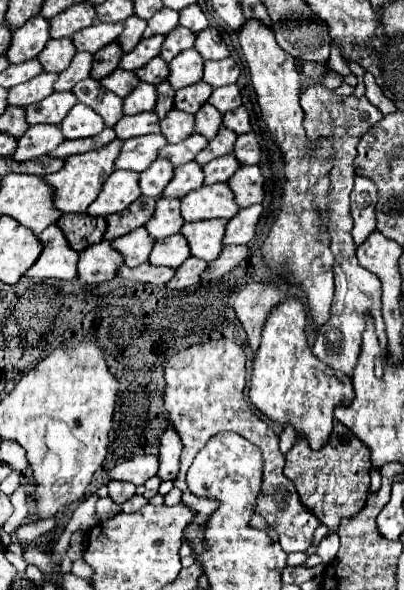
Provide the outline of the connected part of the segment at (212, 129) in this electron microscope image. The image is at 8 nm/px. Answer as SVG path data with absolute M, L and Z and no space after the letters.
M210 103L202 105L202 109L194 115L194 119L196 119L194 133L202 133L202 137L208 137L208 139L214 139L222 125L222 113L214 109Z

